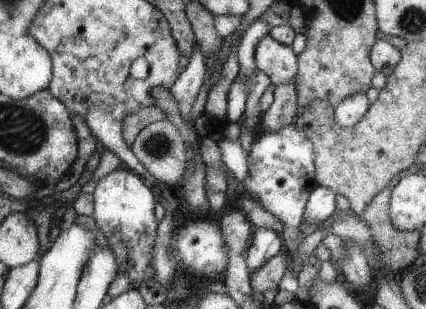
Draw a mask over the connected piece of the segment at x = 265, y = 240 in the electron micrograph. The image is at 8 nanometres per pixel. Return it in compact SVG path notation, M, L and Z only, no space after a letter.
M253 228L245 263L250 273L284 250L282 235L271 228Z

